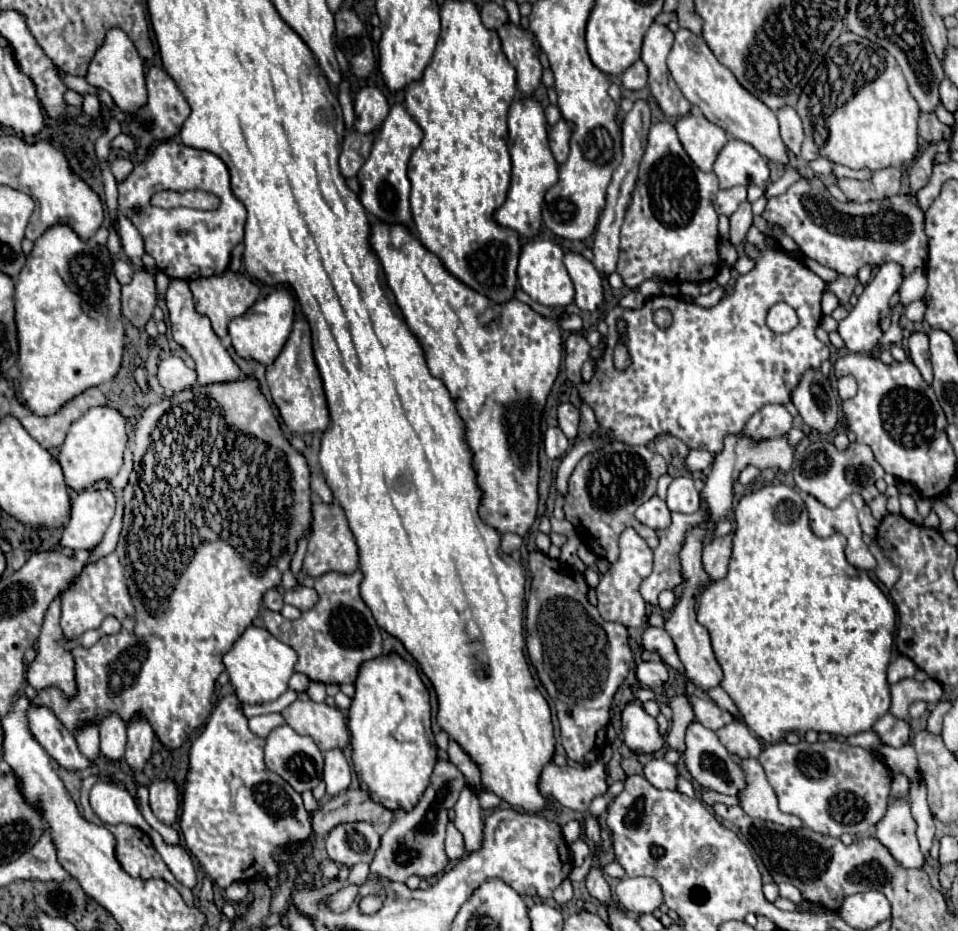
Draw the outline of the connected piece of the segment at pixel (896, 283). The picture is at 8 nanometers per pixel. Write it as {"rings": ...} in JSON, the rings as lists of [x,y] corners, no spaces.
{"rings":[[[895,262],[883,264],[881,268],[877,268],[875,276],[871,282],[865,284],[863,294],[859,296],[857,304],[849,310],[847,318],[843,318],[839,322],[839,334],[847,346],[847,350],[851,352],[871,352],[877,346],[877,340],[881,338],[881,328],[879,328],[879,320],[889,316],[889,298],[899,290],[903,278],[901,278],[901,266]]]}

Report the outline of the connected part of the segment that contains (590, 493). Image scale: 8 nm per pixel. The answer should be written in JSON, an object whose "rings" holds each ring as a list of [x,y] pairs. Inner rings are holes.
{"rings":[[[611,442],[611,444],[605,444],[603,448],[591,452],[591,454],[585,454],[579,464],[575,466],[571,478],[569,478],[569,492],[565,496],[565,506],[563,506],[563,512],[565,512],[565,518],[575,524],[575,530],[581,538],[581,542],[597,556],[609,560],[611,564],[617,560],[619,556],[619,536],[621,532],[627,528],[627,526],[635,526],[639,528],[641,524],[635,520],[633,512],[637,510],[639,504],[643,504],[645,500],[649,500],[651,496],[655,496],[655,486],[657,486],[657,480],[667,472],[667,462],[653,450],[653,448],[647,448],[647,446],[627,446],[627,444],[621,444],[621,442]]]}

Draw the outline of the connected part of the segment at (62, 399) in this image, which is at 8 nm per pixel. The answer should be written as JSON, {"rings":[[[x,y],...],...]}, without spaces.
{"rings":[[[55,224],[53,228],[47,228],[33,244],[33,250],[27,254],[25,268],[17,274],[17,286],[15,286],[15,320],[17,320],[17,330],[19,330],[19,368],[21,368],[21,396],[25,404],[39,416],[49,416],[55,414],[65,402],[69,402],[73,396],[81,394],[83,390],[91,386],[99,386],[103,382],[109,382],[121,366],[123,358],[123,320],[121,320],[121,284],[113,276],[113,262],[111,256],[105,248],[95,246],[87,240],[81,240],[71,228],[65,228],[65,224]]]}

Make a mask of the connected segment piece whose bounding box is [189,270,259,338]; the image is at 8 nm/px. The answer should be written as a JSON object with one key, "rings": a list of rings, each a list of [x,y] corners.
{"rings":[[[223,272],[221,276],[209,276],[209,278],[197,278],[197,280],[191,280],[189,282],[189,288],[193,292],[193,298],[195,298],[195,308],[197,312],[201,314],[207,314],[211,318],[211,324],[213,324],[213,330],[217,336],[225,336],[227,334],[227,324],[229,320],[241,316],[259,296],[259,286],[249,278],[249,276],[243,276],[239,272]]]}

